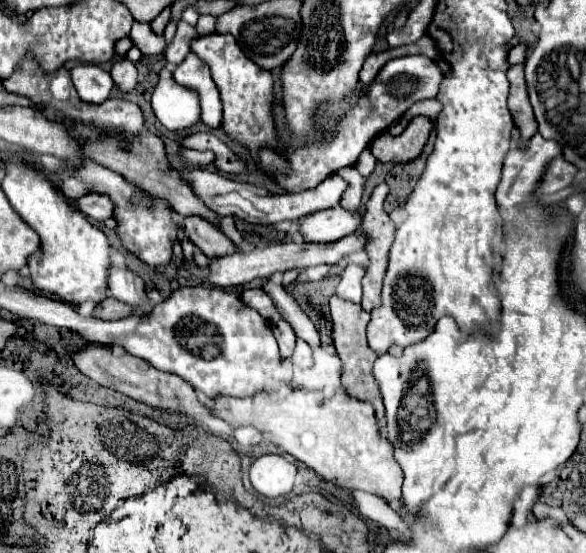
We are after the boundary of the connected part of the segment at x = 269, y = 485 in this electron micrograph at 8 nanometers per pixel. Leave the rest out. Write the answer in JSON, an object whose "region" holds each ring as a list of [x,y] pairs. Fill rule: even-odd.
{"region":[[[267,454],[253,462],[251,470],[253,488],[265,498],[283,498],[293,490],[297,466],[289,462],[285,456]]]}

